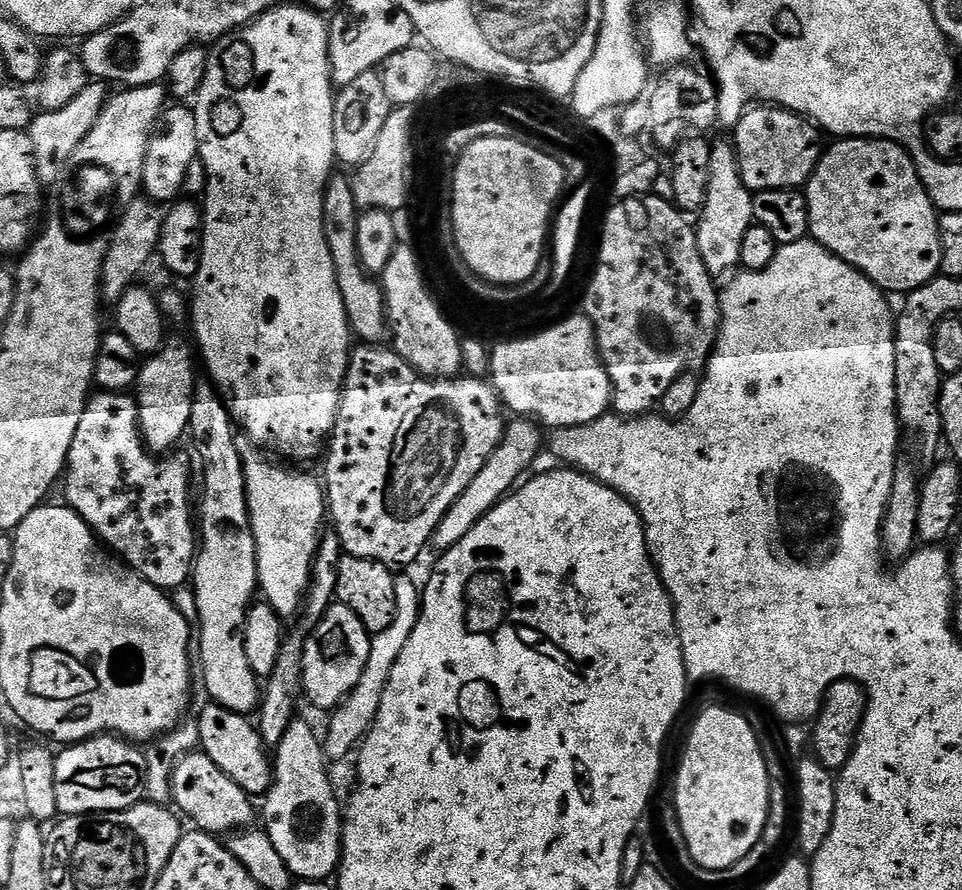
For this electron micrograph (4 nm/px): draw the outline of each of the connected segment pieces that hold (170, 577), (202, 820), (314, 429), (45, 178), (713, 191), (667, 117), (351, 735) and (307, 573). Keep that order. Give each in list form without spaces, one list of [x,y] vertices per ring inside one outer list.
[[[103,390],[97,391],[95,394],[89,395],[88,397],[88,405],[86,406],[86,410],[82,410],[82,422],[78,422],[78,434],[74,434],[74,442],[70,446],[70,454],[68,455],[68,466],[67,469],[62,477],[62,488],[64,484],[64,496],[66,499],[67,507],[73,508],[81,518],[85,520],[85,522],[90,525],[93,532],[96,533],[96,539],[103,542],[127,567],[132,568],[141,576],[142,578],[146,578],[149,580],[155,588],[162,588],[165,590],[173,590],[172,588],[180,588],[189,583],[192,570],[194,567],[194,557],[198,551],[198,532],[197,529],[194,527],[194,492],[192,496],[192,468],[188,465],[188,460],[184,456],[176,456],[177,454],[168,454],[165,455],[163,458],[157,458],[153,453],[149,452],[145,442],[144,437],[140,435],[140,419],[138,418],[138,410],[136,409],[136,402],[135,399],[131,395],[128,394],[121,394],[118,392],[105,392]]]
[[[200,750],[189,752],[176,761],[176,769],[172,772],[171,803],[185,817],[188,815],[199,831],[209,834],[235,834],[247,829],[251,825],[248,823],[258,816],[257,805],[256,808],[252,805],[255,804],[253,797],[248,796],[238,782],[230,782],[230,778],[226,778],[226,774],[222,774],[222,770],[218,770],[218,766]]]
[[[284,2],[278,8],[271,8],[269,12],[263,12],[257,20],[252,21],[250,24],[245,24],[244,27],[237,28],[235,32],[229,32],[215,41],[214,47],[208,54],[206,78],[202,82],[200,91],[194,97],[194,111],[196,113],[196,121],[198,122],[198,142],[200,143],[198,158],[206,166],[206,174],[208,175],[208,188],[202,197],[204,245],[200,251],[200,269],[197,270],[194,277],[196,289],[193,290],[192,294],[190,292],[190,327],[192,326],[192,332],[196,335],[197,345],[195,344],[195,347],[198,349],[199,359],[201,356],[204,359],[205,366],[208,367],[207,379],[216,388],[216,391],[220,393],[233,421],[239,427],[241,424],[248,431],[248,436],[252,439],[249,441],[261,449],[271,450],[273,453],[281,452],[282,455],[289,456],[292,460],[312,460],[319,452],[321,455],[326,441],[331,437],[332,428],[336,425],[336,415],[340,409],[340,393],[344,386],[344,379],[348,373],[348,362],[350,359],[350,347],[348,348],[348,340],[350,341],[348,315],[346,314],[346,306],[342,302],[342,294],[338,290],[338,282],[334,274],[334,262],[330,258],[330,250],[326,246],[326,234],[324,233],[324,189],[327,188],[328,181],[334,172],[332,164],[335,165],[337,163],[336,151],[334,150],[334,106],[336,105],[336,98],[332,83],[332,67],[330,66],[330,58],[328,57],[329,27],[329,21],[319,11],[307,6],[299,8],[296,4]]]
[[[89,82],[86,90],[79,92],[67,106],[62,106],[62,110],[33,115],[32,124],[26,131],[34,146],[34,162],[41,185],[51,186],[56,183],[74,150],[82,146],[82,138],[94,130],[94,122],[98,122],[98,114],[102,114],[110,95],[108,88],[109,85],[104,82]]]
[[[724,140],[712,144],[710,154],[710,190],[706,192],[704,209],[698,213],[694,227],[698,238],[698,254],[706,262],[706,270],[714,278],[727,277],[740,268],[742,238],[754,223],[754,202],[752,191],[742,182],[740,167],[736,161],[736,149]]]
[[[685,62],[683,64],[673,64],[663,69],[664,77],[655,84],[651,89],[650,95],[647,97],[648,104],[650,106],[650,114],[648,115],[648,126],[654,132],[658,147],[662,150],[675,149],[680,142],[685,139],[685,136],[690,133],[694,136],[705,135],[713,125],[716,126],[719,121],[720,114],[720,93],[717,85],[714,83],[711,75],[699,72],[696,68],[691,68],[691,63]]]
[[[403,574],[396,577],[396,593],[398,594],[398,610],[394,614],[394,622],[390,622],[387,630],[372,636],[370,658],[366,658],[366,670],[362,670],[362,678],[358,678],[358,686],[339,708],[331,713],[328,720],[328,733],[323,733],[322,743],[324,754],[329,761],[344,760],[348,755],[357,751],[358,745],[372,731],[372,723],[376,721],[378,710],[382,706],[382,694],[386,690],[386,682],[390,682],[390,670],[394,670],[394,662],[402,655],[406,642],[410,642],[410,634],[414,634],[414,626],[420,617],[422,607],[422,592],[408,576]]]
[[[256,446],[245,447],[240,454],[244,464],[244,489],[248,499],[248,517],[256,543],[256,565],[259,591],[264,592],[263,599],[273,608],[277,616],[295,617],[305,607],[306,597],[312,582],[312,563],[316,557],[316,548],[320,545],[322,529],[326,524],[326,492],[321,481],[304,472],[295,472],[292,468],[283,468],[271,460],[267,451]]]

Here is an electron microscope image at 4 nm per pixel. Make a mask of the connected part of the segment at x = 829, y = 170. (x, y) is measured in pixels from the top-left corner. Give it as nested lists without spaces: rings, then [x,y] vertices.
[[[840,138],[835,141],[832,149],[825,151],[820,157],[820,163],[813,170],[811,178],[806,185],[808,197],[808,213],[810,222],[808,230],[811,239],[817,240],[827,252],[832,252],[838,258],[842,258],[850,266],[854,266],[863,276],[871,278],[875,284],[883,288],[885,293],[901,292],[907,294],[922,287],[923,284],[931,284],[937,279],[942,262],[942,242],[940,241],[940,222],[936,207],[930,202],[928,191],[922,186],[922,182],[916,173],[916,167],[909,156],[908,151],[899,144],[879,138]]]

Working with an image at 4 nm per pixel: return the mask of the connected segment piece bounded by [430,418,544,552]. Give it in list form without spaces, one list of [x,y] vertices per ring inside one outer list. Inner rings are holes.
[[[516,418],[505,427],[503,438],[495,448],[494,454],[486,460],[486,465],[475,476],[467,490],[459,496],[442,518],[432,536],[431,545],[440,552],[453,548],[473,529],[473,527],[498,504],[526,474],[524,473],[537,458],[540,448],[544,446],[544,436],[540,434],[539,425],[528,418]]]

